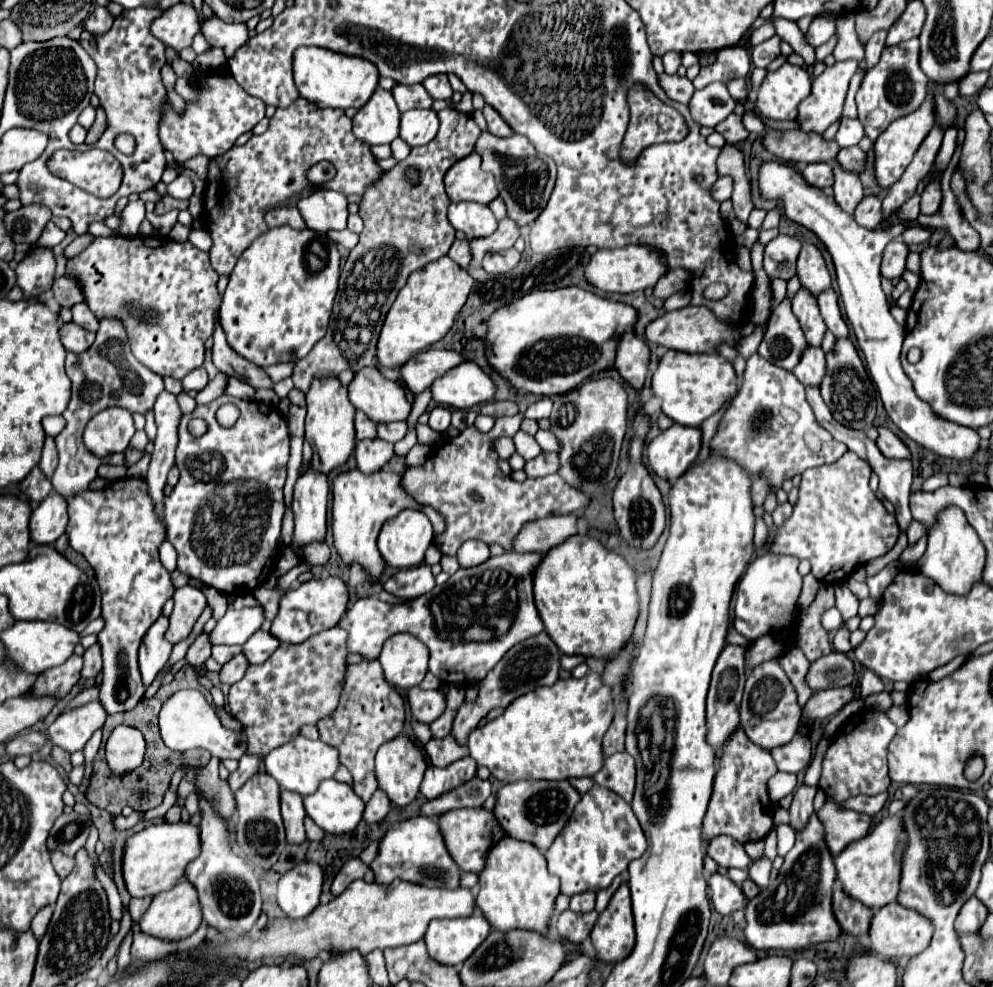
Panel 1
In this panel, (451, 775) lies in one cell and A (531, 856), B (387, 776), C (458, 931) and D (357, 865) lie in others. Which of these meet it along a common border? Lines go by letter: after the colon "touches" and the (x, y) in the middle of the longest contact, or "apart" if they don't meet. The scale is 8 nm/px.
A: apart
B: touches (423, 778)
C: apart
D: apart

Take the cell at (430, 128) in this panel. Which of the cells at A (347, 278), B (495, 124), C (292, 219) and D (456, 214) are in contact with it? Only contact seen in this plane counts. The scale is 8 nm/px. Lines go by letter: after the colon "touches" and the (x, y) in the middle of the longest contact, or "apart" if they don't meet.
A: touches (434, 137)
B: apart
C: apart
D: apart

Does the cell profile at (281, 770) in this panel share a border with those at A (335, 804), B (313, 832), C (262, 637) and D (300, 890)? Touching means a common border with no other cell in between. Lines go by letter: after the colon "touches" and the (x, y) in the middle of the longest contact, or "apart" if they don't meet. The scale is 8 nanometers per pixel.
A: touches (317, 786)
B: apart
C: apart
D: apart

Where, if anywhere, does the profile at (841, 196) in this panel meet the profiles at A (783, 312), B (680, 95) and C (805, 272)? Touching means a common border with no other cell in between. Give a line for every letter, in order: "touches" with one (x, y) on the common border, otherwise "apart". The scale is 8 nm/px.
A: apart
B: apart
C: apart

